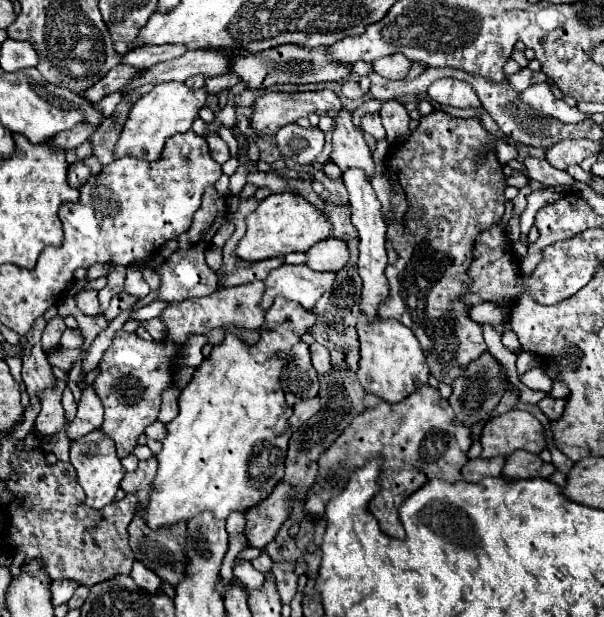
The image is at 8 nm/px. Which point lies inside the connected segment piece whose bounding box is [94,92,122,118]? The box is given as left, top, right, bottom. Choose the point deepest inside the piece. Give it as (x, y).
(106, 106)

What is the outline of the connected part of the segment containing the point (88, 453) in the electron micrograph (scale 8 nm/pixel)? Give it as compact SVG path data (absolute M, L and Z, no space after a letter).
M94 430L86 436L80 436L76 440L72 440L70 446L70 462L78 472L78 484L84 488L86 492L86 504L90 508L104 508L108 504L114 502L114 496L120 488L120 480L124 478L126 470L120 464L120 458L116 454L116 444L110 436L106 436L102 430Z

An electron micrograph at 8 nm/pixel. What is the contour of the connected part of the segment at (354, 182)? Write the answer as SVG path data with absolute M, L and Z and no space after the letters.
M348 170L342 174L344 184L348 188L350 194L350 206L352 206L352 224L358 230L360 236L360 258L358 258L358 274L362 278L362 294L360 294L360 312L374 322L378 318L378 306L382 304L382 300L388 296L388 280L384 276L384 268L386 268L386 224L380 212L380 200L376 198L376 192L372 188L372 184L366 180L364 172L360 170Z

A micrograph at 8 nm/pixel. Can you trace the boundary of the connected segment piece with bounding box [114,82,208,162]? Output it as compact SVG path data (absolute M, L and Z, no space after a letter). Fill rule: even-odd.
M164 82L154 86L146 96L142 96L130 110L124 130L114 146L114 158L120 156L134 156L146 162L154 162L160 158L164 142L178 134L186 132L192 126L192 120L198 116L198 110L206 104L206 88L188 90L184 82Z

